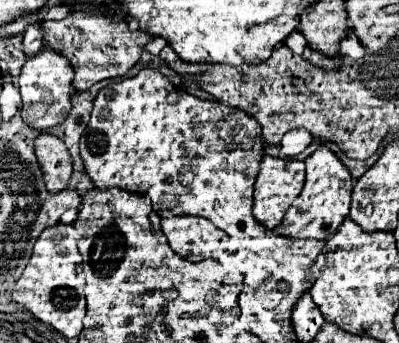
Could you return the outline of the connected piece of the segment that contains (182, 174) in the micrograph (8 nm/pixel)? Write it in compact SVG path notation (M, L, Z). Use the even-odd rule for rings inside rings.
M141 69L139 75L131 77L131 79L115 79L109 87L105 87L95 103L93 103L93 113L91 113L91 121L87 125L87 131L83 133L81 139L81 157L85 163L85 169L93 181L93 185L97 189L111 189L111 187L119 187L125 189L129 193L139 193L139 195L151 195L157 205L159 205L159 213L161 217L173 217L173 215L197 215L197 217L205 217L211 219L219 229L227 231L231 237L239 237L239 239L261 239L263 243L269 239L275 239L271 231L263 231L263 227L259 227L259 223L255 221L253 213L251 213L251 205L253 205L253 185L259 173L259 163L263 159L263 137L261 137L261 129L259 123L249 117L245 111L217 103L217 101L203 101L199 97L191 97L187 91L181 91L177 87L171 87L171 83L153 69Z

